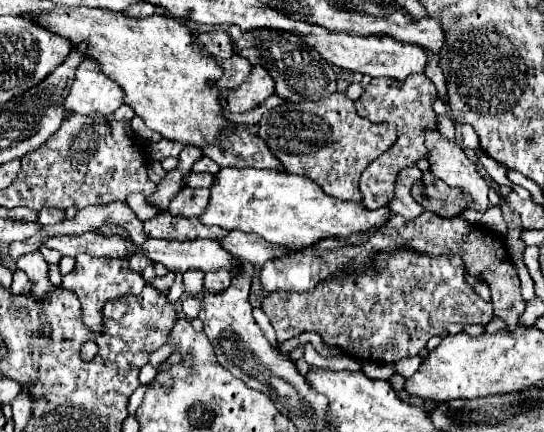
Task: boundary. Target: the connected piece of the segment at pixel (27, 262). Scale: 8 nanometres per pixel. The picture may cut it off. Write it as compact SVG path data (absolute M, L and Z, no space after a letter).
M39 251L35 253L29 253L29 255L23 255L19 261L17 261L17 267L21 271L27 273L27 277L31 279L33 283L33 297L35 299L43 299L49 291L53 291L53 283L49 281L49 273L47 273L47 261L43 259L43 255Z

